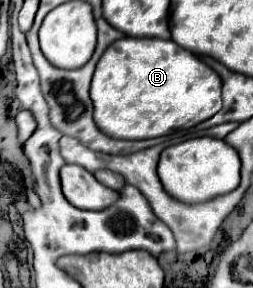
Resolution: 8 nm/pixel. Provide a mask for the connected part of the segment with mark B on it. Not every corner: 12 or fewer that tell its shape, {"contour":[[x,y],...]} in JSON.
{"contour":[[171,39],[99,59],[95,125],[113,139],[189,129],[221,77]]}

